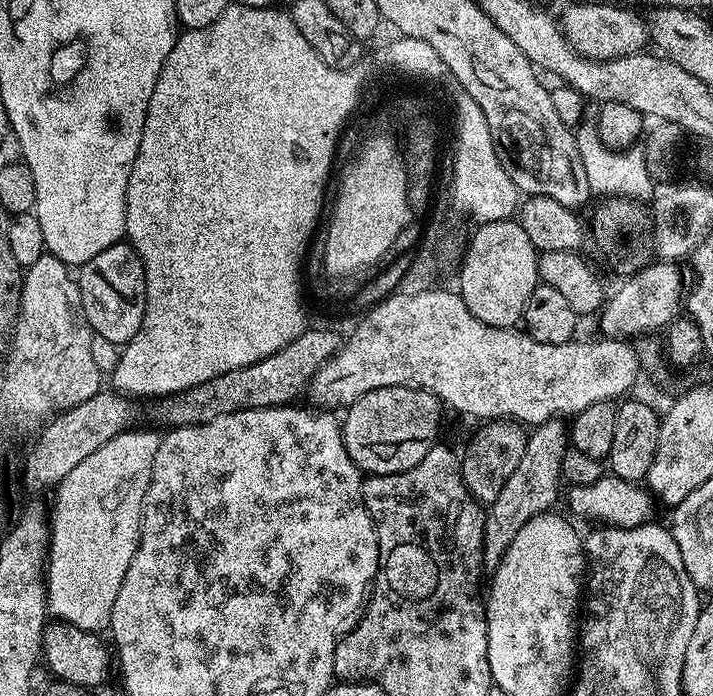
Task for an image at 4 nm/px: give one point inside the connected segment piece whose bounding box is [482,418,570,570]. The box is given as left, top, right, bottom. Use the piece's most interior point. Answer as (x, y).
(531, 490)

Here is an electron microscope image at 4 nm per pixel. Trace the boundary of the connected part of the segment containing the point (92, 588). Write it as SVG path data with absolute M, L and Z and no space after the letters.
M129 430L119 432L106 446L94 450L94 454L87 456L83 462L78 462L70 474L61 484L57 484L54 489L56 497L50 504L50 535L47 537L46 544L46 612L49 617L57 621L73 624L78 630L86 630L97 634L103 633L112 623L112 611L114 610L114 598L118 598L118 590L122 586L122 578L126 578L126 570L130 570L130 562L136 553L136 547L140 541L140 515L142 514L142 498L146 498L146 486L150 486L150 470L154 466L154 454L158 454L161 433L157 432L136 432Z

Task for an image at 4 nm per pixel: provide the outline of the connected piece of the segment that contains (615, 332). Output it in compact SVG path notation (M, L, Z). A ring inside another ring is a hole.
M653 262L647 264L641 272L627 277L616 293L605 299L599 313L600 328L605 337L613 340L628 340L640 336L643 332L656 332L668 327L671 320L679 315L678 304L686 290L686 283L680 277L678 269L672 262Z

